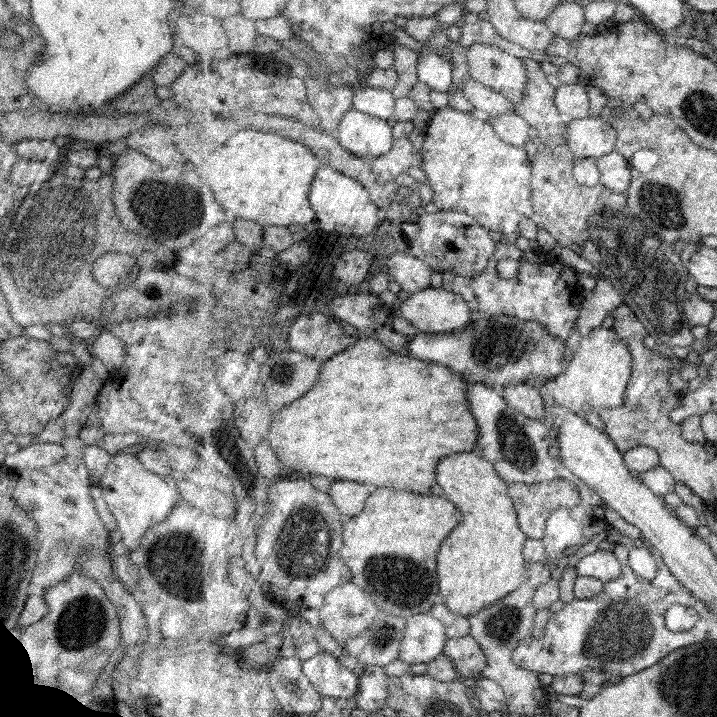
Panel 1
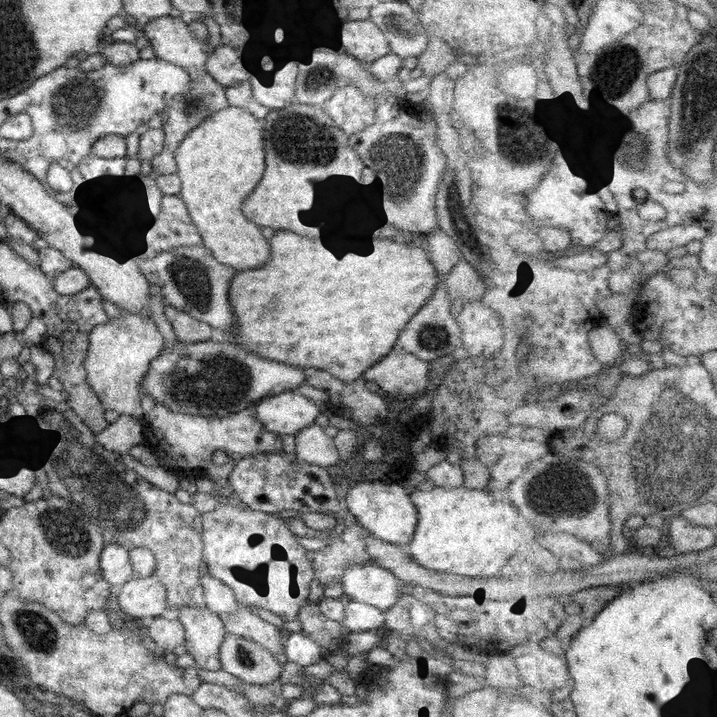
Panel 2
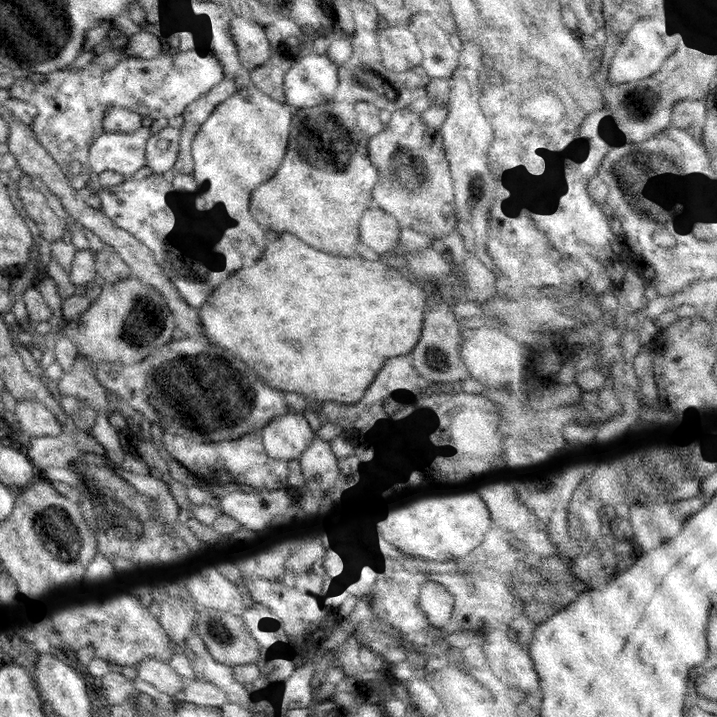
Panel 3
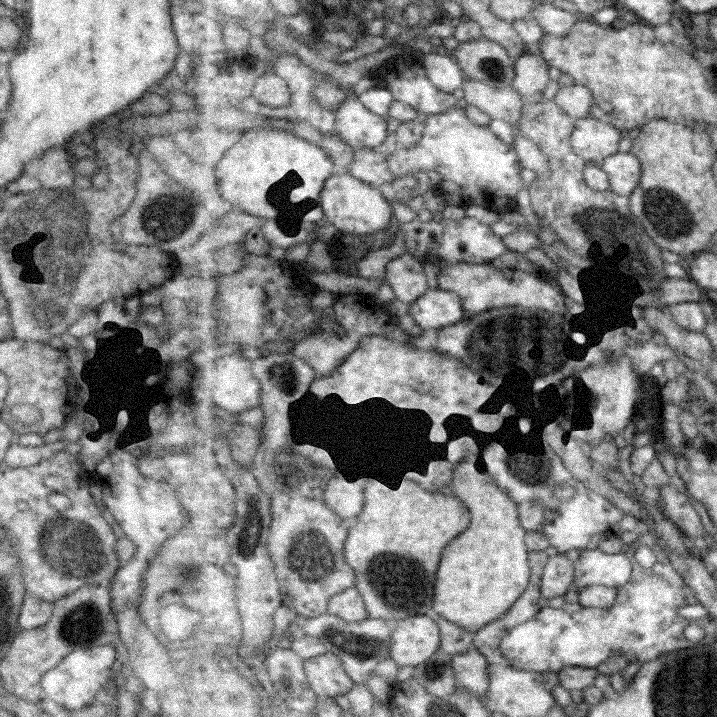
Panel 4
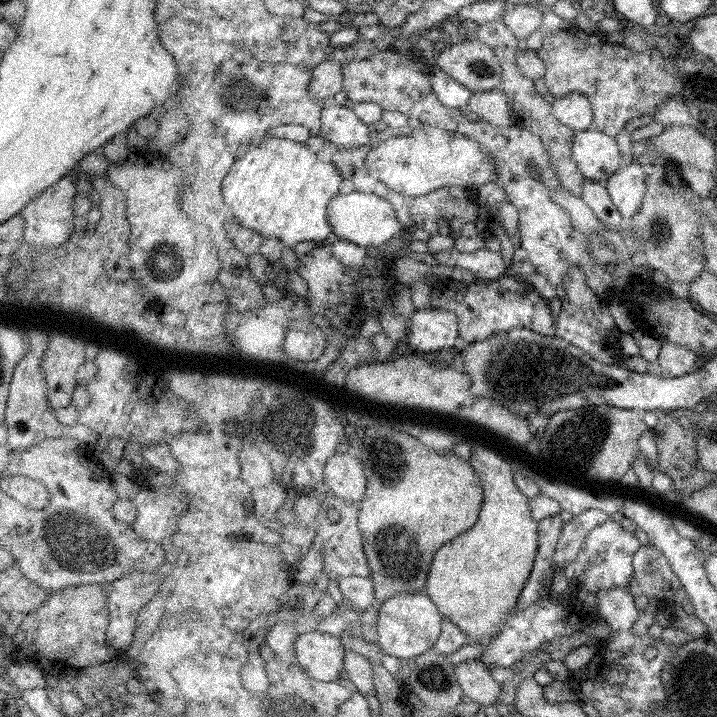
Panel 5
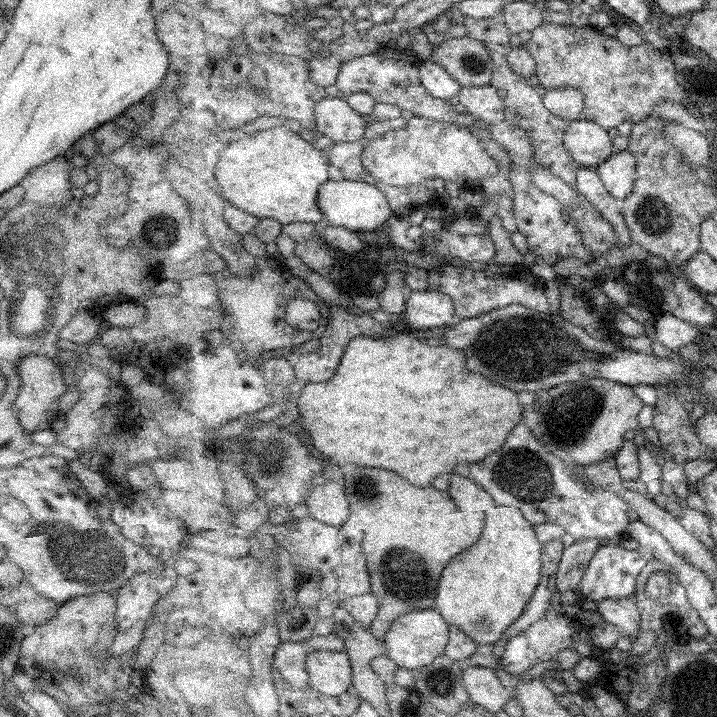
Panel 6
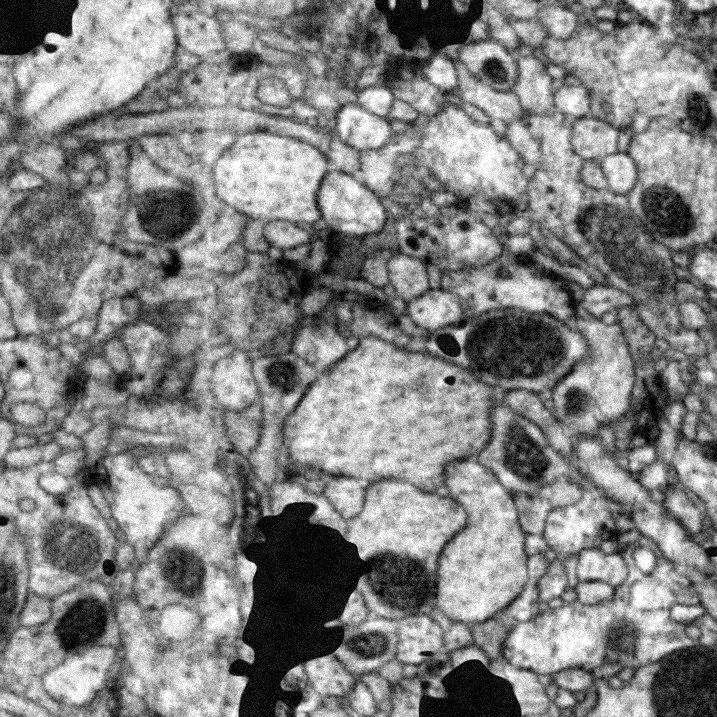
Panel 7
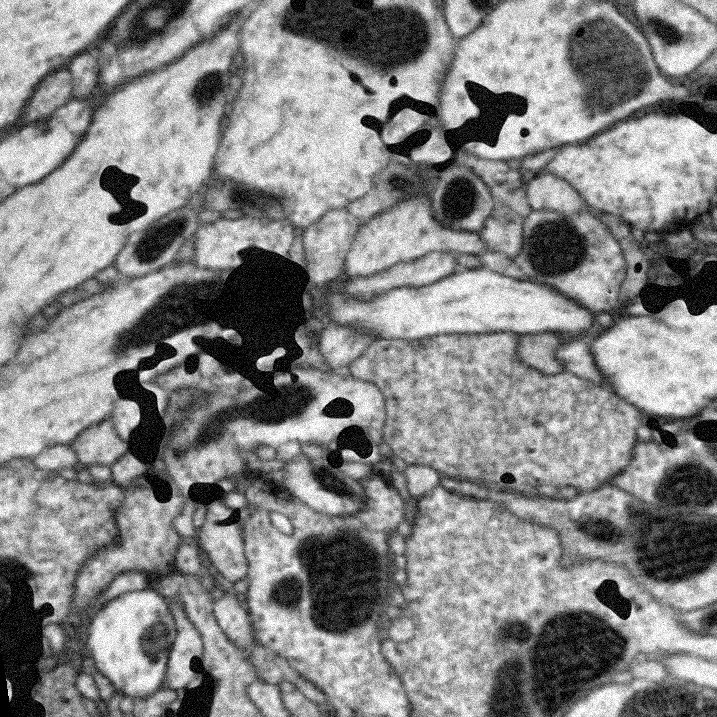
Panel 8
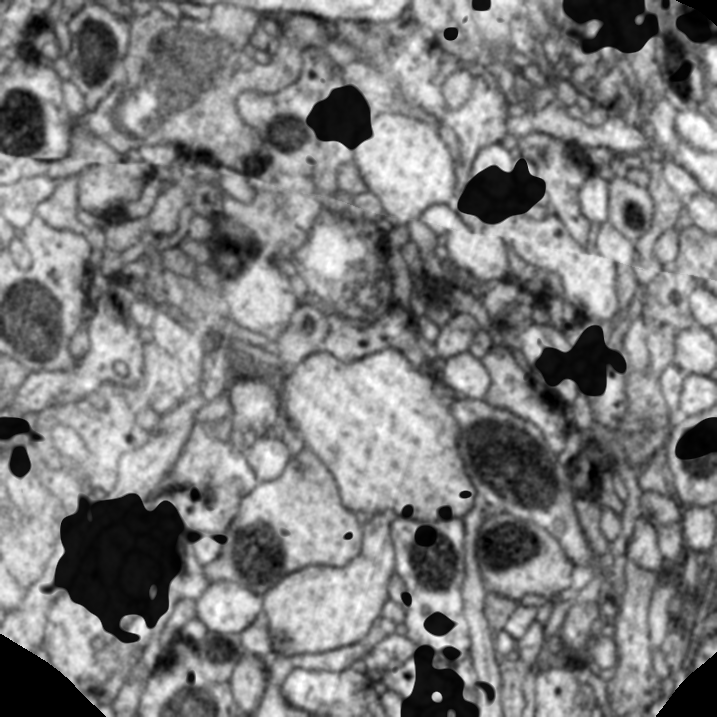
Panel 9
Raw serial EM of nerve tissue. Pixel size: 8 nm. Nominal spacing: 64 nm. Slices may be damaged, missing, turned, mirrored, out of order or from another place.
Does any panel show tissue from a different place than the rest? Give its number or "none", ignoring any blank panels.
8

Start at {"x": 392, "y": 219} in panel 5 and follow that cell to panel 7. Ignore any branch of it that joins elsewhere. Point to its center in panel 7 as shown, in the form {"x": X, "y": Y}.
{"x": 348, "y": 205}

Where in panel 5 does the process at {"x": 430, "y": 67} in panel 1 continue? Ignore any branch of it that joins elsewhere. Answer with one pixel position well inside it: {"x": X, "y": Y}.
{"x": 450, "y": 91}

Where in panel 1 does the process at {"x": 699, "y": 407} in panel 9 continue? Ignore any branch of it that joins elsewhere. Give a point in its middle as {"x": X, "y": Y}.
{"x": 615, "y": 173}

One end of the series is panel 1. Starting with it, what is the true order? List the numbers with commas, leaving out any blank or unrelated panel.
1, 2, 7, 4, 3, 9, 6, 5

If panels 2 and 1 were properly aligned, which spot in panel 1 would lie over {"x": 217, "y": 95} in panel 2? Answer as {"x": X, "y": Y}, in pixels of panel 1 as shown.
{"x": 479, "y": 632}

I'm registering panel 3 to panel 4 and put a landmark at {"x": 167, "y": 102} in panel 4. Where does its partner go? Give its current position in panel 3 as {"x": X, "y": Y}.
{"x": 542, "y": 597}

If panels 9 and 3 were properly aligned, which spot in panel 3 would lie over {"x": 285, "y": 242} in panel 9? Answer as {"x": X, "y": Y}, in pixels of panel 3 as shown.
{"x": 508, "y": 415}

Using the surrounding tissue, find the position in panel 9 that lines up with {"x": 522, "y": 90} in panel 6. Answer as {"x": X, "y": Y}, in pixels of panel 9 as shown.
{"x": 652, "y": 264}

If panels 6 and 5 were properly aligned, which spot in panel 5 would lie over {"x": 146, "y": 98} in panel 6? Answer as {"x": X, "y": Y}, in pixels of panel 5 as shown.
{"x": 153, "y": 109}

